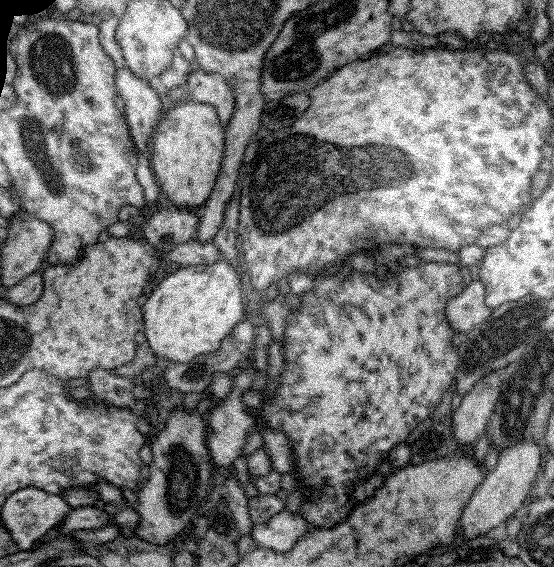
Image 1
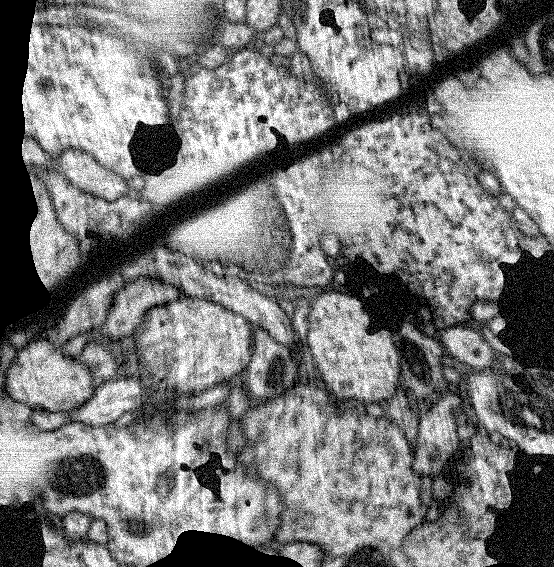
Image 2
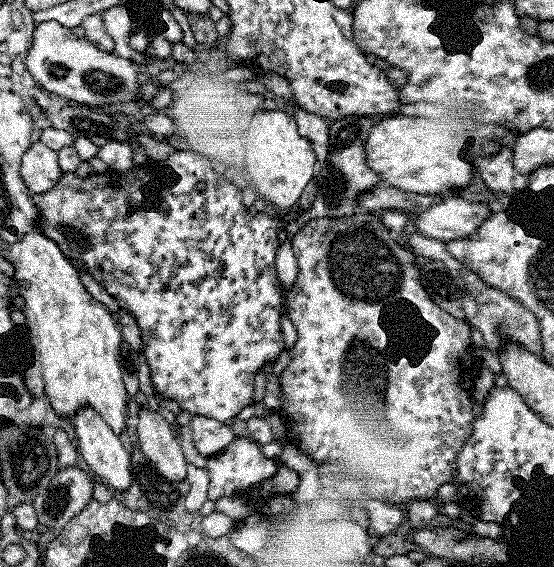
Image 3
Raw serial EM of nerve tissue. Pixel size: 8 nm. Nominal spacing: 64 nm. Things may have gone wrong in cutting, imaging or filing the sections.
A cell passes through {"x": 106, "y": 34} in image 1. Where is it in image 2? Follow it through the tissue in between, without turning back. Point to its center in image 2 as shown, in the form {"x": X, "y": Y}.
{"x": 48, "y": 420}

